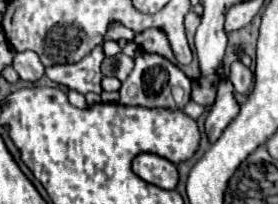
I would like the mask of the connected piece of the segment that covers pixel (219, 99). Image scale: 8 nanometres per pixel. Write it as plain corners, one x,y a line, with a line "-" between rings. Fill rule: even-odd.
222,79
218,85
216,101
206,117
206,133
210,137
210,143
214,143
222,135
222,131
238,115
238,111
240,111
240,105
234,97
234,87
228,79

